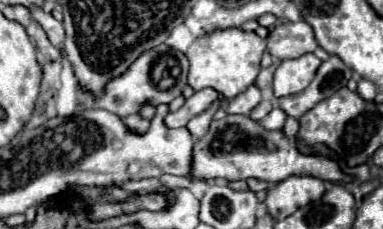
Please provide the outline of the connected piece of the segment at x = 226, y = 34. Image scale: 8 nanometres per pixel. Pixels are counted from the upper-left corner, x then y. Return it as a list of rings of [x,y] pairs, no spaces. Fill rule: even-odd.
[[[227,27],[227,29],[215,29],[207,35],[201,35],[187,49],[187,57],[191,63],[189,85],[195,91],[213,87],[219,91],[219,95],[225,101],[229,101],[255,83],[261,69],[263,51],[265,51],[265,39],[261,39],[255,31],[241,31],[239,27]]]

